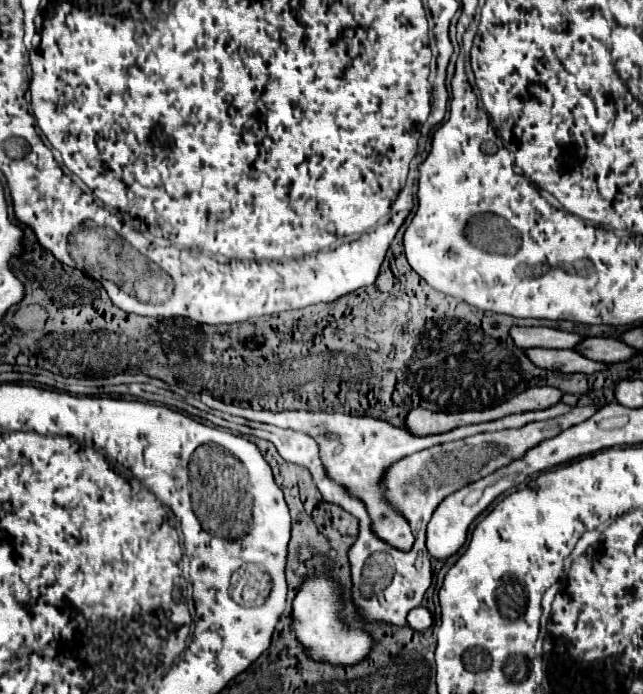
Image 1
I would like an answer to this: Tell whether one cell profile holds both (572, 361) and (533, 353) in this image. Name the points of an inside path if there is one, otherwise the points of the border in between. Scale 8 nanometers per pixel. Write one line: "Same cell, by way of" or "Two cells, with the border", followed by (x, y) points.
Same cell, by way of (553, 358)

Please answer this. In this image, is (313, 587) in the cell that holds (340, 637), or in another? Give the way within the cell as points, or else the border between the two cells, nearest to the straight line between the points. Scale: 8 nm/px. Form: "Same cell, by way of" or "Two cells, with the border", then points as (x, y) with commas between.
Same cell, by way of (322, 616)

